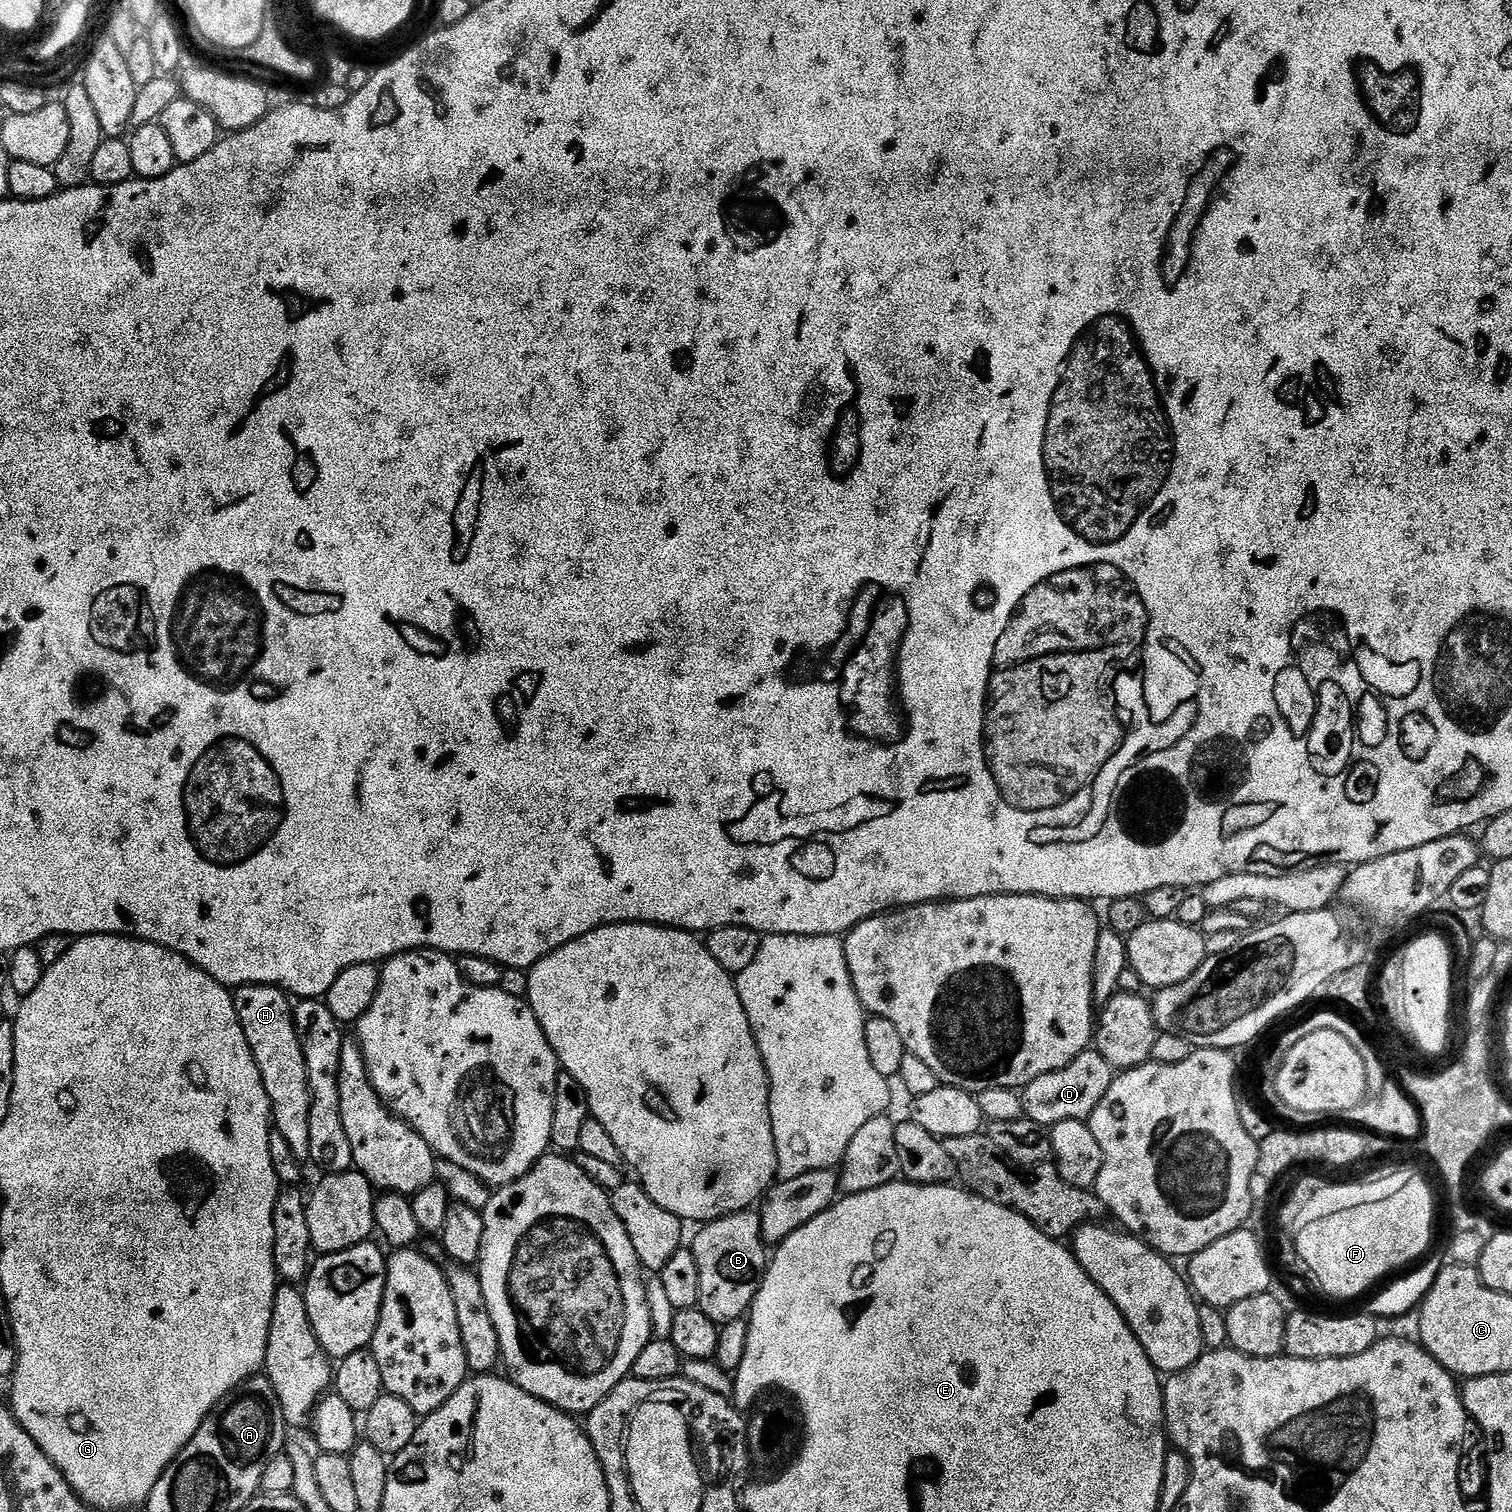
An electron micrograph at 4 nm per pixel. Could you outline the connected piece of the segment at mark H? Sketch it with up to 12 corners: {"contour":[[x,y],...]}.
{"contour":[[241,984],[238,1022],[297,1160],[310,1150],[310,1086],[293,1001]]}

